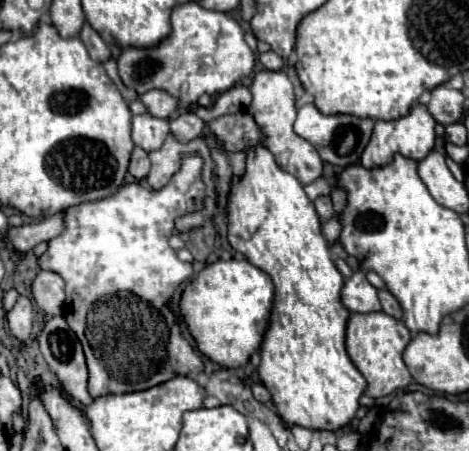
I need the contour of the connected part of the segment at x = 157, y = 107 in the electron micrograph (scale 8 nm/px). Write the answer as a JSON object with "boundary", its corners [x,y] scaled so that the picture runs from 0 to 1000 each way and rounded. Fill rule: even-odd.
{"boundary":[[[318,202],[296,220],[313,237],[313,251],[335,264],[360,264],[377,246],[377,224],[365,211],[352,211],[352,202]]]}

